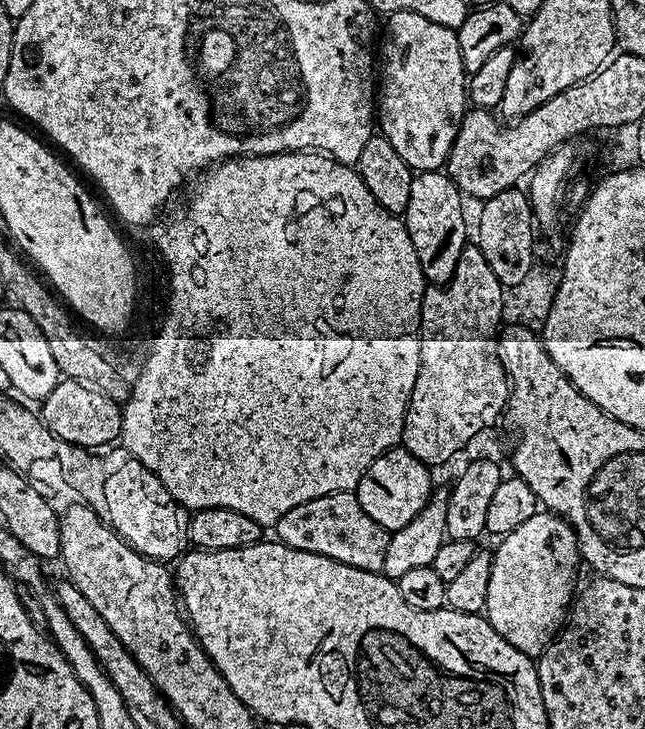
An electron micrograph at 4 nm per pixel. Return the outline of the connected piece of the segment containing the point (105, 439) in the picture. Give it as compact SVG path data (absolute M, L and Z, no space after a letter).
M64 378L42 401L42 408L44 408L44 412L42 411L44 425L58 438L76 444L80 448L100 450L120 440L120 427L124 417L121 405L98 390Z

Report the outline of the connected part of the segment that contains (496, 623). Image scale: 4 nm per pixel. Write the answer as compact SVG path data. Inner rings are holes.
M537 510L534 518L522 522L518 530L503 536L497 544L484 603L486 618L514 650L538 658L563 629L578 588L576 567L581 567L582 557L576 531L563 516Z

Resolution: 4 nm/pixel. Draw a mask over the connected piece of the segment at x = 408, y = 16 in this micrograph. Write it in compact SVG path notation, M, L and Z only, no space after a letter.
M393 12L387 17L387 20L388 29L385 32L383 29L382 43L378 48L379 55L380 52L384 55L384 77L381 75L378 80L378 128L388 139L390 146L394 146L394 150L398 150L398 154L402 154L402 158L416 172L435 172L447 165L448 155L454 146L454 138L458 134L466 111L466 73L462 66L462 54L458 50L458 38L453 29L442 26L438 22L430 22L430 18L422 18L422 14L417 12Z

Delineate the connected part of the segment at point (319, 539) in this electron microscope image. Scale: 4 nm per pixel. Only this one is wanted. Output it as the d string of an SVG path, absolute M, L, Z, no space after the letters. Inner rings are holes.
M351 492L326 494L322 498L302 502L302 506L294 506L294 510L286 510L274 525L274 532L275 539L288 548L317 552L346 566L383 573L390 533L387 528L378 526L366 510L362 510L358 498Z

